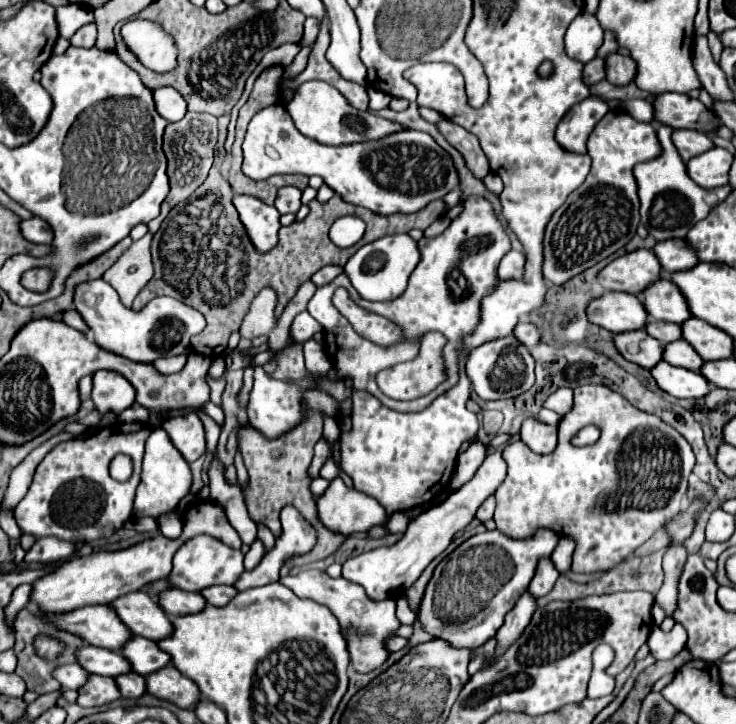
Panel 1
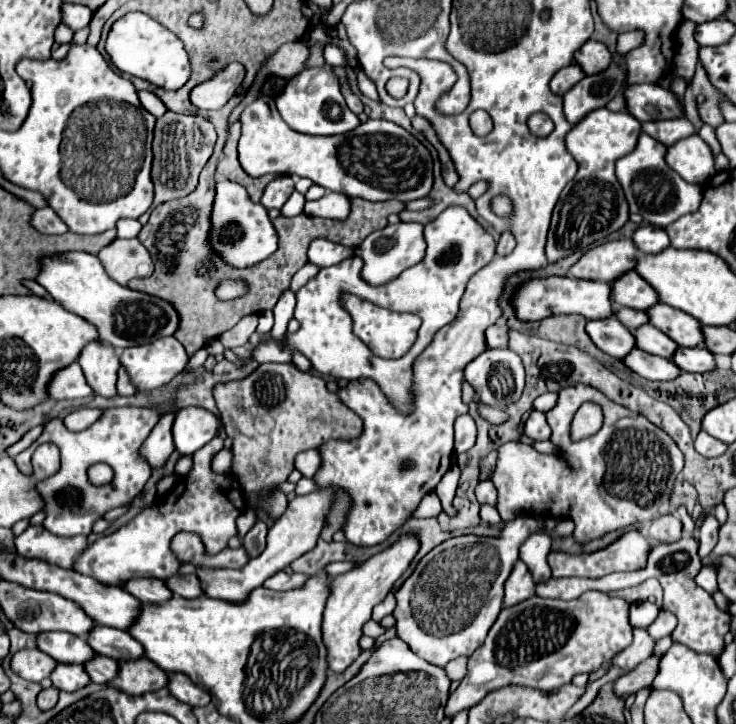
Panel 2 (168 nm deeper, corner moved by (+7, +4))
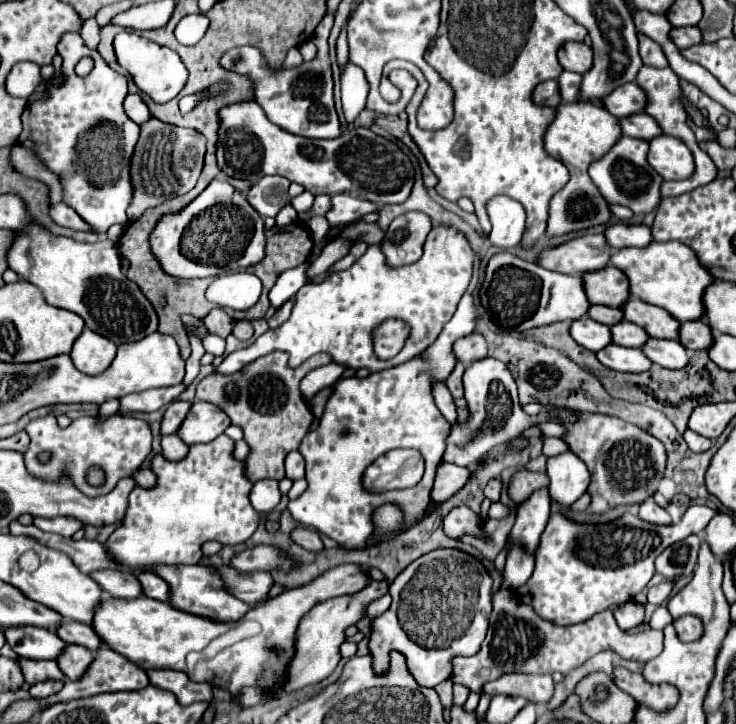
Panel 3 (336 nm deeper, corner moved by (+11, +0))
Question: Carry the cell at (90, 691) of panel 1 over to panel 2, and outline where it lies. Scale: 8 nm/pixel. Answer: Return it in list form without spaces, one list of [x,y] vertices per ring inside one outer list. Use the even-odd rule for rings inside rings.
[[[57,664],[51,676],[51,682],[55,688],[59,690],[67,690],[67,692],[75,692],[79,688],[83,688],[85,684],[89,684],[89,676],[85,672],[85,668],[81,664]]]

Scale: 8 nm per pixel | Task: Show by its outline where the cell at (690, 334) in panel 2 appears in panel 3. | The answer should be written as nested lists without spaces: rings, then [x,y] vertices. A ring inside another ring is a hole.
[[[631,298],[623,306],[623,314],[625,314],[625,320],[635,322],[637,326],[641,326],[651,338],[679,340],[681,322],[675,320],[669,312],[665,312],[663,308],[659,308],[655,304]]]

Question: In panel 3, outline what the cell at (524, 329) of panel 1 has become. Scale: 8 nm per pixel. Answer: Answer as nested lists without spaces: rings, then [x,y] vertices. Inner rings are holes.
[[[477,332],[457,340],[453,348],[455,348],[455,354],[457,354],[459,362],[463,362],[465,366],[469,366],[469,362],[481,360],[481,358],[487,356],[487,340]]]

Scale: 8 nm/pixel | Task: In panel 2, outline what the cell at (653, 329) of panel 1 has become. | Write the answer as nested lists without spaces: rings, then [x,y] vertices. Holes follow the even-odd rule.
[[[615,306],[615,318],[617,318],[625,328],[629,328],[631,332],[637,330],[639,326],[643,326],[643,324],[649,320],[645,312],[633,310],[633,308],[621,308],[621,306]]]

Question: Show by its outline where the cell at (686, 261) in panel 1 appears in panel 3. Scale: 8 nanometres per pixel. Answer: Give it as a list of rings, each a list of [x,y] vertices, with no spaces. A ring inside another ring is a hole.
[[[615,224],[605,232],[605,238],[613,250],[621,250],[627,246],[649,246],[653,242],[651,228],[647,224]]]

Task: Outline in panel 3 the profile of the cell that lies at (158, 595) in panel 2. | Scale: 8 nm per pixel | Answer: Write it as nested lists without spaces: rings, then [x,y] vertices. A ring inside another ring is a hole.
[[[99,570],[93,572],[91,578],[101,586],[101,590],[113,598],[141,598],[143,588],[135,574],[127,570]]]

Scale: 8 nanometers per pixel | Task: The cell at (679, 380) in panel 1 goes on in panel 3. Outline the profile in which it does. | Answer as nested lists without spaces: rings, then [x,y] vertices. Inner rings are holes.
[[[607,346],[605,350],[597,352],[597,358],[611,370],[617,372],[631,372],[631,374],[641,374],[651,370],[651,360],[641,352],[633,348],[623,348],[623,346]]]

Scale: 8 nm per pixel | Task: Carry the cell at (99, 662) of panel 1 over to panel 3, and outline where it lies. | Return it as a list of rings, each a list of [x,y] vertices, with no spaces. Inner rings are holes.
[[[25,626],[21,630],[5,630],[5,638],[19,658],[31,660],[55,660],[59,658],[67,644],[55,632],[37,630],[33,626]]]

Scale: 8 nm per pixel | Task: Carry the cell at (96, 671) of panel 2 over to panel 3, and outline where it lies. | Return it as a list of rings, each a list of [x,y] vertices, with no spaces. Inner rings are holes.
[[[69,646],[69,650],[65,650],[61,658],[57,658],[57,664],[69,680],[81,680],[93,662],[93,656],[95,654],[91,650],[85,650],[81,646]]]

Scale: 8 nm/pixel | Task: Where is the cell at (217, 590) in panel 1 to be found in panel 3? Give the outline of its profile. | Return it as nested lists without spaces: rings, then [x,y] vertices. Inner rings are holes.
[[[145,572],[145,574],[139,574],[139,582],[143,586],[145,596],[153,600],[161,600],[161,602],[169,600],[169,584],[161,576],[153,572]]]

